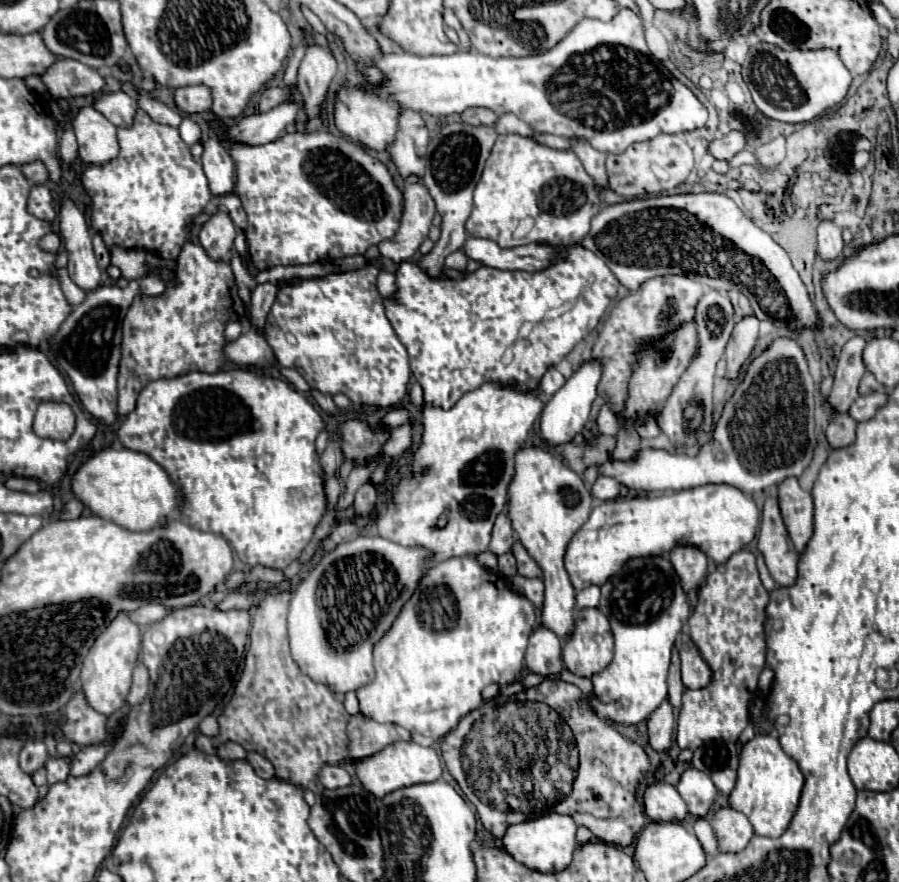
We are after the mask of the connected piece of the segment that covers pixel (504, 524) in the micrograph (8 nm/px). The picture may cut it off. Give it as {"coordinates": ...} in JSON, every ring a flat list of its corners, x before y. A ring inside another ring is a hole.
{"coordinates":[[502,512,502,514,496,518,496,522,494,522,492,540,490,540,488,550,494,552,494,554,498,554,498,556,500,556,500,554,506,554,506,552,510,552,514,540,516,540,516,534,514,534,514,530,512,530,512,522,510,522,508,514]]}

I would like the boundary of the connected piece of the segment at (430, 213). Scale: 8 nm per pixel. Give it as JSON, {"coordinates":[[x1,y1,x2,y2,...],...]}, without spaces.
{"coordinates":[[406,180,404,200,404,216,396,236,378,244,380,254,394,262,410,260,418,252,422,242,428,238,432,218,436,214,434,200,430,200,430,194,420,180]]}

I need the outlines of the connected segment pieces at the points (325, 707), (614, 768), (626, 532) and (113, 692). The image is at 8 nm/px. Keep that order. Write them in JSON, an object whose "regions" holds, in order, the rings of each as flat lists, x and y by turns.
{"regions":[[[278,592,268,594,258,604,244,670,230,702,218,716,220,732,218,736,198,736,194,746,206,754,216,754,218,746,238,742,248,752,256,750,264,754,272,762,278,778,320,792,318,768,346,760,346,722,350,714,344,704,334,698,330,688,316,684,292,660,286,632,290,598,290,592]],[[558,678,544,680,540,686,524,690,524,700,542,700,544,704,550,704,550,708,558,708,558,712,566,716,566,724,570,724,580,750,580,766,572,794,556,804,554,810,568,816,586,814,580,816,580,824,590,826,594,836,608,844,630,846,644,826,644,812,636,800,638,782,650,766,644,748,624,738,610,722,600,720,586,704,582,690,574,684,566,684]],[[708,484,692,490,618,498,598,504,590,518,572,536,564,566,576,590,592,584,602,586,628,560,666,556,674,546,694,546,716,564,724,564,756,536,758,508,754,500,734,486]],[[120,612,92,644,84,660,80,680,82,680,82,692,88,698,88,704,98,712,110,716,126,702,126,696,132,684,132,670,140,652,140,642,142,642,142,632,138,624,132,622,128,614]]]}

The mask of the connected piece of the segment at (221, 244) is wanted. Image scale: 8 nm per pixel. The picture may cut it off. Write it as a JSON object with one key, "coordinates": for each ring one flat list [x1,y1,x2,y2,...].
{"coordinates":[[218,210,210,216,210,220,200,228,200,244,206,250,206,254,214,260,228,258,232,246,234,246,236,226,228,212]]}

